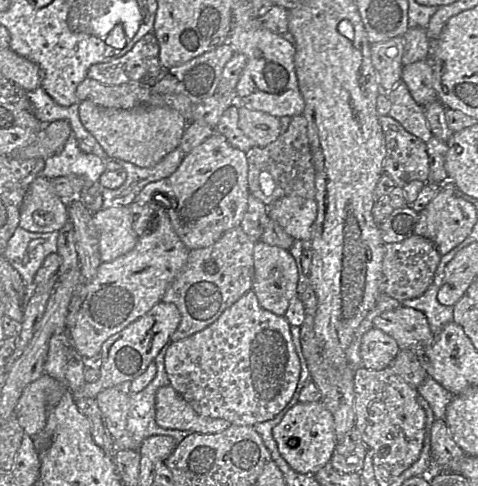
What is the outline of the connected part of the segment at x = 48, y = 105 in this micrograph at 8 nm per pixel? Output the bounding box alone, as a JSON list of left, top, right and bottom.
[27,87,114,159]

